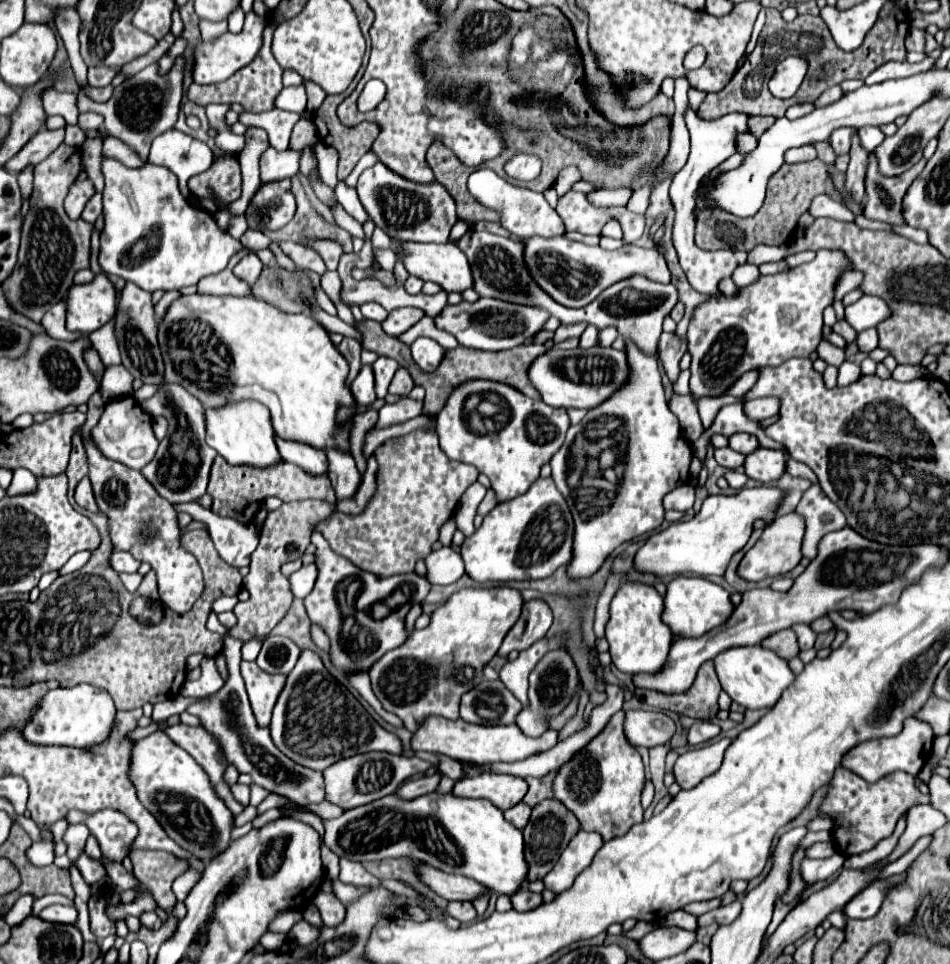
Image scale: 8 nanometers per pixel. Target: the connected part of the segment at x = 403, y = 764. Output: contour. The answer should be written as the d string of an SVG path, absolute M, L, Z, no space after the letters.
M368 752L352 758L342 758L338 760L338 764L332 764L322 772L326 784L326 800L340 806L342 810L364 806L368 802L394 794L406 778L410 778L416 772L426 772L430 766L432 766L430 762L420 760L416 756L406 758L388 752Z

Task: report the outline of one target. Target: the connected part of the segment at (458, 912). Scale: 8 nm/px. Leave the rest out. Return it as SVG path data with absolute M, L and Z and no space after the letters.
M450 902L446 912L452 918L456 918L458 922L462 922L462 924L476 920L476 910L474 910L474 906L470 902Z

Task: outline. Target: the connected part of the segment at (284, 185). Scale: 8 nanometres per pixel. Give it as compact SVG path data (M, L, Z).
M290 180L268 182L252 198L246 220L254 230L278 230L286 226L296 212L296 200L290 192Z

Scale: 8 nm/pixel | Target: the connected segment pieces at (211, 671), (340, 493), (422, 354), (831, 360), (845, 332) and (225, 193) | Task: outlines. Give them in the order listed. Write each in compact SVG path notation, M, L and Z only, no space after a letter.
M210 658L202 660L200 668L202 668L202 676L198 680L194 680L194 682L188 680L182 686L182 690L180 690L182 696L188 696L188 698L206 698L206 696L218 692L224 686L224 680L222 680L222 676L220 676L214 660L210 660Z
M324 448L328 456L328 476L332 480L332 488L336 490L336 498L350 498L360 486L360 472L350 452L342 452L338 448Z
M416 338L410 346L412 350L412 358L414 362L424 370L424 372L434 372L438 368L438 364L444 358L444 348L432 340L432 338Z
M820 342L820 346L818 346L818 358L822 358L826 364L830 364L830 366L840 366L844 360L846 360L846 356L844 356L844 348L836 348L836 346L832 346L832 344L828 344L828 342Z
M845 319L837 321L832 327L832 331L844 337L847 344L853 342L857 337L856 331L848 325Z
M220 158L206 172L192 176L188 180L188 188L196 196L212 196L216 194L224 202L234 202L240 198L242 182L240 182L240 164L236 158Z

